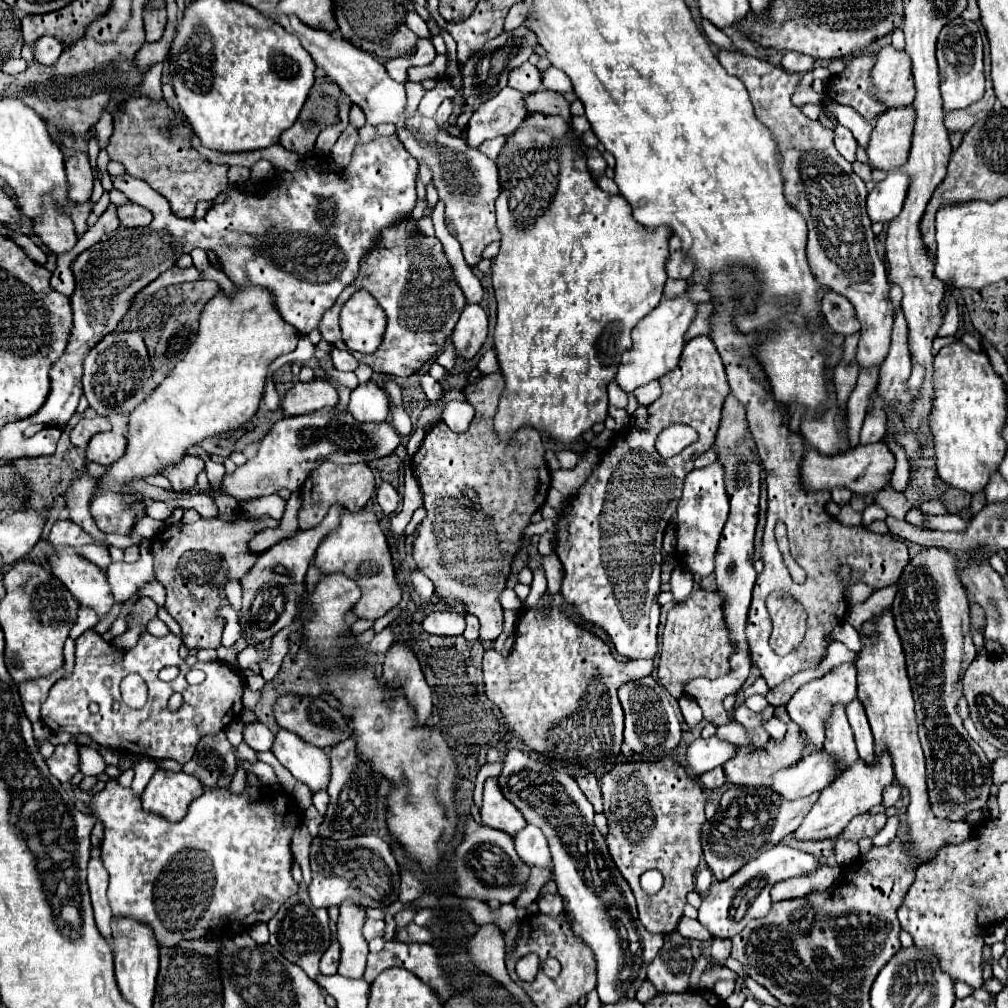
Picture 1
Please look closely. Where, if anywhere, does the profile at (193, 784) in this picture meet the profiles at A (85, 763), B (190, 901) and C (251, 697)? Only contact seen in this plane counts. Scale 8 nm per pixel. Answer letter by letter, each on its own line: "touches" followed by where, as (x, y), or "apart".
A: apart
B: touches (165, 817)
C: apart

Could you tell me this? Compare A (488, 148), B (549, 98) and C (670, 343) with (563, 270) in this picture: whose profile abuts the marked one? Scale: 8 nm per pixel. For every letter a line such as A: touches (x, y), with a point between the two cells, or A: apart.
A: touches (500, 148)
B: touches (551, 114)
C: touches (631, 337)

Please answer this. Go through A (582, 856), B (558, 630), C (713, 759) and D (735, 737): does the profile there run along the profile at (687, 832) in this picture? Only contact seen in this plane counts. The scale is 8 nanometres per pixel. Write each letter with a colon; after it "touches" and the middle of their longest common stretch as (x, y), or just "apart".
A: touches (630, 889)
B: touches (609, 768)
C: touches (689, 772)
D: apart

